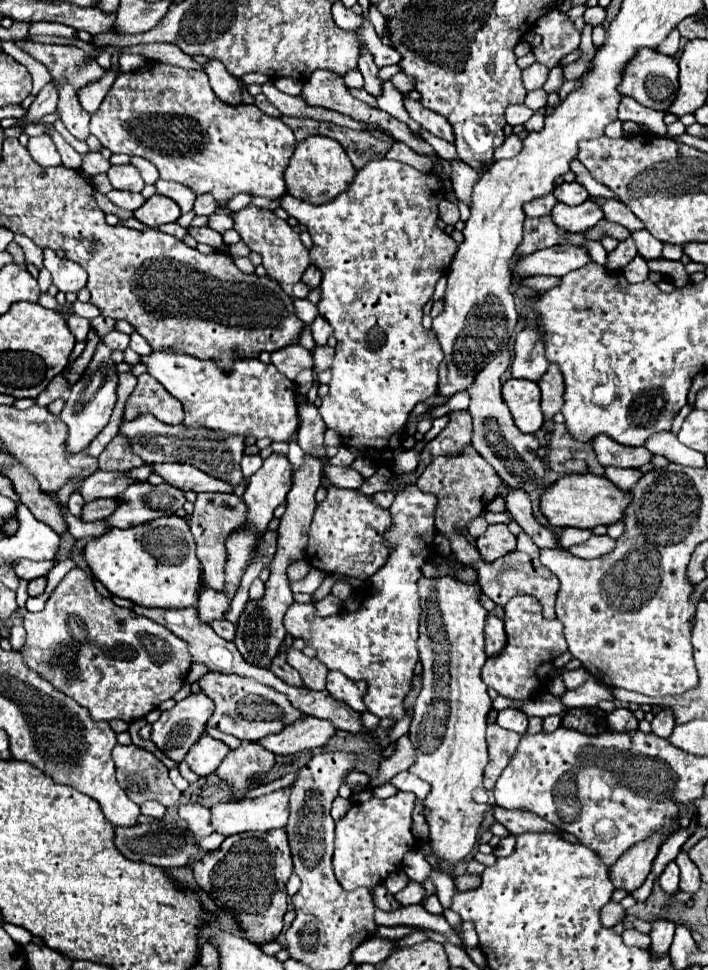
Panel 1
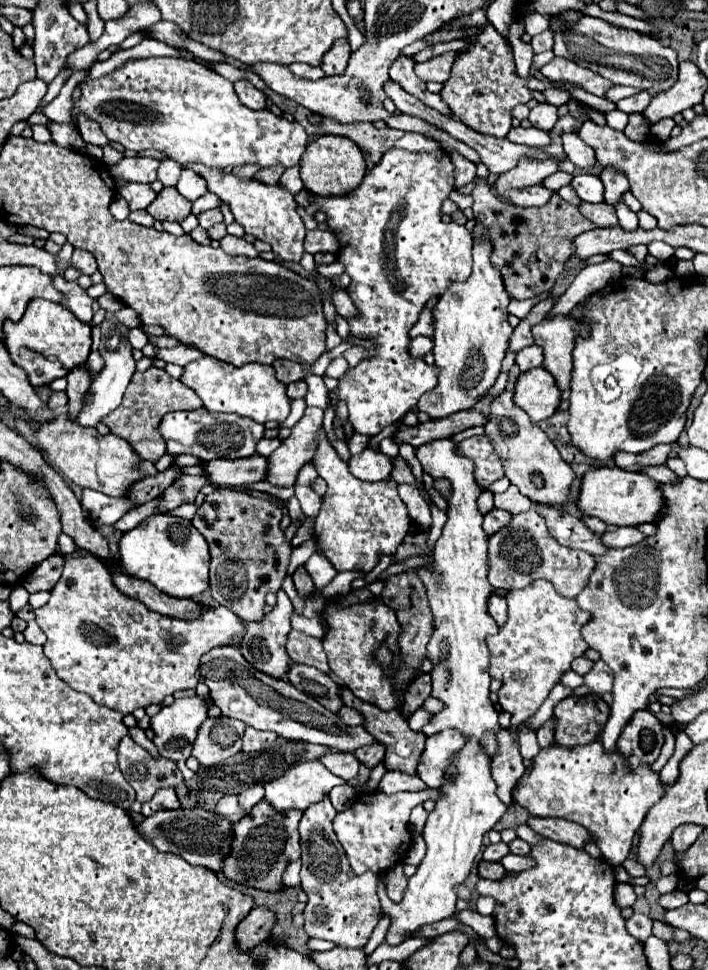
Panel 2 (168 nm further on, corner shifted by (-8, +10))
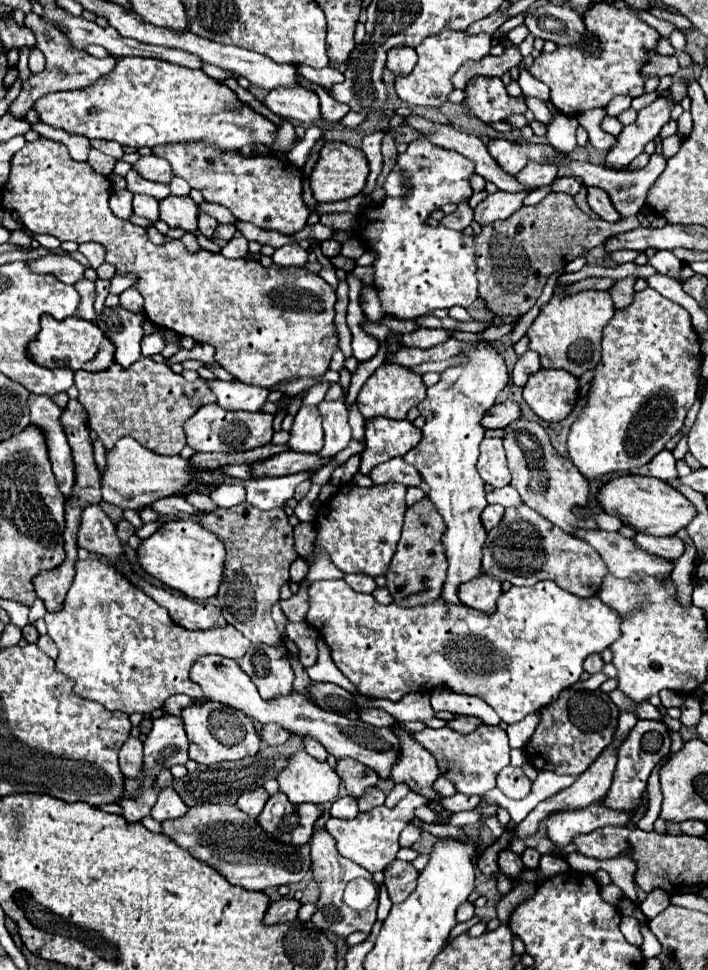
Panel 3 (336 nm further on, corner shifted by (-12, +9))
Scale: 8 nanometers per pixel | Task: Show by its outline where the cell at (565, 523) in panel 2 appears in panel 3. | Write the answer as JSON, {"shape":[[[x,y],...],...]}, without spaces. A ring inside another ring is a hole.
{"shape":[[[577,529],[577,537],[589,543],[603,557],[609,573],[621,579],[637,579],[641,575],[663,577],[671,571],[667,559],[653,557],[633,545],[633,539],[625,539],[619,533],[601,529]]]}

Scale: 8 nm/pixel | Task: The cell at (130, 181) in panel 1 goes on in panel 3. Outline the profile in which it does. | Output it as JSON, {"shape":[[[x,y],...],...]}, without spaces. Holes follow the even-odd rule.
{"shape":[[[149,155],[149,157],[139,157],[139,161],[133,165],[133,169],[149,181],[159,181],[159,183],[169,183],[173,177],[171,165],[157,157],[157,155]]]}

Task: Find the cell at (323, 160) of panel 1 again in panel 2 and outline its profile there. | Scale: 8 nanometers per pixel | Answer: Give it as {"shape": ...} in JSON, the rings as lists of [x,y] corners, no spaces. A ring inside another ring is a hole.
{"shape":[[[325,134],[313,140],[307,146],[299,166],[301,166],[301,180],[305,188],[311,194],[323,196],[323,198],[325,196],[345,196],[353,192],[361,184],[365,170],[367,170],[361,148],[353,144],[353,140],[343,138],[343,136],[333,136],[333,134]]]}

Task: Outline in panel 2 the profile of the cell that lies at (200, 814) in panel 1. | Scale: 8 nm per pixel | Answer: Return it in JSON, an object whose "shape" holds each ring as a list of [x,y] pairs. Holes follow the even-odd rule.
{"shape":[[[231,794],[231,796],[223,796],[223,798],[219,800],[219,804],[217,804],[217,814],[219,814],[219,816],[225,816],[229,822],[237,822],[237,820],[241,820],[247,812],[239,806],[237,796]]]}

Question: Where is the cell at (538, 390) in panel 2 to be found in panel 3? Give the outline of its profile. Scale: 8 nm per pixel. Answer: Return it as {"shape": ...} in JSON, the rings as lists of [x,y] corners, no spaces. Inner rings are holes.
{"shape":[[[541,369],[523,387],[523,399],[547,423],[563,421],[577,399],[577,377],[561,369]]]}

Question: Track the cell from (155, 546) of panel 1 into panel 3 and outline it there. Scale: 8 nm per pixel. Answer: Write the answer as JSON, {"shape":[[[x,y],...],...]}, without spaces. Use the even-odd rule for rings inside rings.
{"shape":[[[195,521],[167,523],[137,547],[137,565],[141,571],[191,599],[209,599],[217,593],[223,575],[223,561],[223,541]]]}

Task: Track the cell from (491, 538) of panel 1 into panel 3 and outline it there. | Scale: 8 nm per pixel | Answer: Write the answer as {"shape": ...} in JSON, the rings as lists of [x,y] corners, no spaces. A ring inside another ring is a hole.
{"shape":[[[487,505],[485,511],[483,511],[483,517],[481,517],[485,529],[487,529],[487,531],[493,529],[493,527],[503,519],[503,513],[505,513],[505,509],[503,509],[501,505]]]}

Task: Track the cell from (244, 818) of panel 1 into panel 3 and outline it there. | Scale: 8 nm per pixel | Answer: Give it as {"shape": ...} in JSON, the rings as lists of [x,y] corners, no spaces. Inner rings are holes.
{"shape":[[[301,751],[301,753],[295,753],[289,761],[289,765],[279,773],[277,777],[279,781],[279,791],[287,795],[287,799],[293,803],[293,805],[301,805],[301,803],[315,803],[315,805],[327,805],[331,801],[337,799],[337,793],[339,793],[339,785],[341,785],[341,779],[339,775],[329,767],[329,763],[325,761],[317,761],[313,759],[309,753]]]}

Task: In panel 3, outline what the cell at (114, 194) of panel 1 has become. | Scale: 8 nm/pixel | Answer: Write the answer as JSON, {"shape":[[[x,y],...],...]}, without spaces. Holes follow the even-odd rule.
{"shape":[[[135,195],[133,197],[133,213],[139,217],[145,217],[149,221],[157,221],[159,219],[159,201],[155,197]]]}

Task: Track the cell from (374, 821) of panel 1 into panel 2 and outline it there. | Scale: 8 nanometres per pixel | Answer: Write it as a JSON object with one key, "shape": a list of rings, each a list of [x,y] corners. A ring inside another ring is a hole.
{"shape":[[[425,788],[423,792],[399,792],[399,794],[383,794],[379,790],[375,792],[365,792],[359,796],[359,800],[345,812],[339,812],[333,820],[333,830],[337,834],[337,840],[341,842],[341,846],[345,848],[345,854],[351,862],[351,868],[355,874],[363,874],[363,872],[373,872],[373,874],[381,874],[385,872],[389,866],[393,864],[399,864],[403,862],[405,858],[405,852],[409,850],[409,844],[411,844],[411,834],[407,830],[407,822],[409,822],[409,814],[415,806],[427,802],[427,800],[433,800],[437,802],[441,798],[441,792],[439,790],[431,790],[431,788]]]}

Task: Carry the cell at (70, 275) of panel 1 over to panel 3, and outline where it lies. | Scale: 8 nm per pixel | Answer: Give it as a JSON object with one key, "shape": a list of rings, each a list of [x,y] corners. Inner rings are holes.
{"shape":[[[83,243],[83,245],[79,245],[79,251],[89,259],[89,265],[93,267],[93,269],[97,269],[105,259],[105,249],[99,245],[99,243]]]}

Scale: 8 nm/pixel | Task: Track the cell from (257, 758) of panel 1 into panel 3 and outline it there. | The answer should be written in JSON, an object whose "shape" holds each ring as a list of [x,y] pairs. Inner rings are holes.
{"shape":[[[261,725],[259,727],[259,737],[265,745],[273,747],[273,745],[281,745],[289,739],[289,733],[285,729],[281,729],[279,725]]]}

